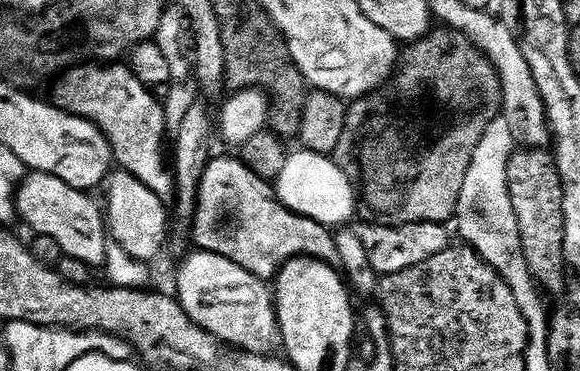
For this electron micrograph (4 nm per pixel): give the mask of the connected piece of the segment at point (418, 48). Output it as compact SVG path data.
M435 28L402 51L391 88L388 94L376 92L354 99L348 105L345 132L341 132L334 160L347 179L361 191L362 205L363 202L367 205L368 212L372 214L370 217L378 225L450 223L450 218L452 221L456 217L461 206L463 185L473 152L481 140L483 129L503 101L499 76L490 60L464 34Z

